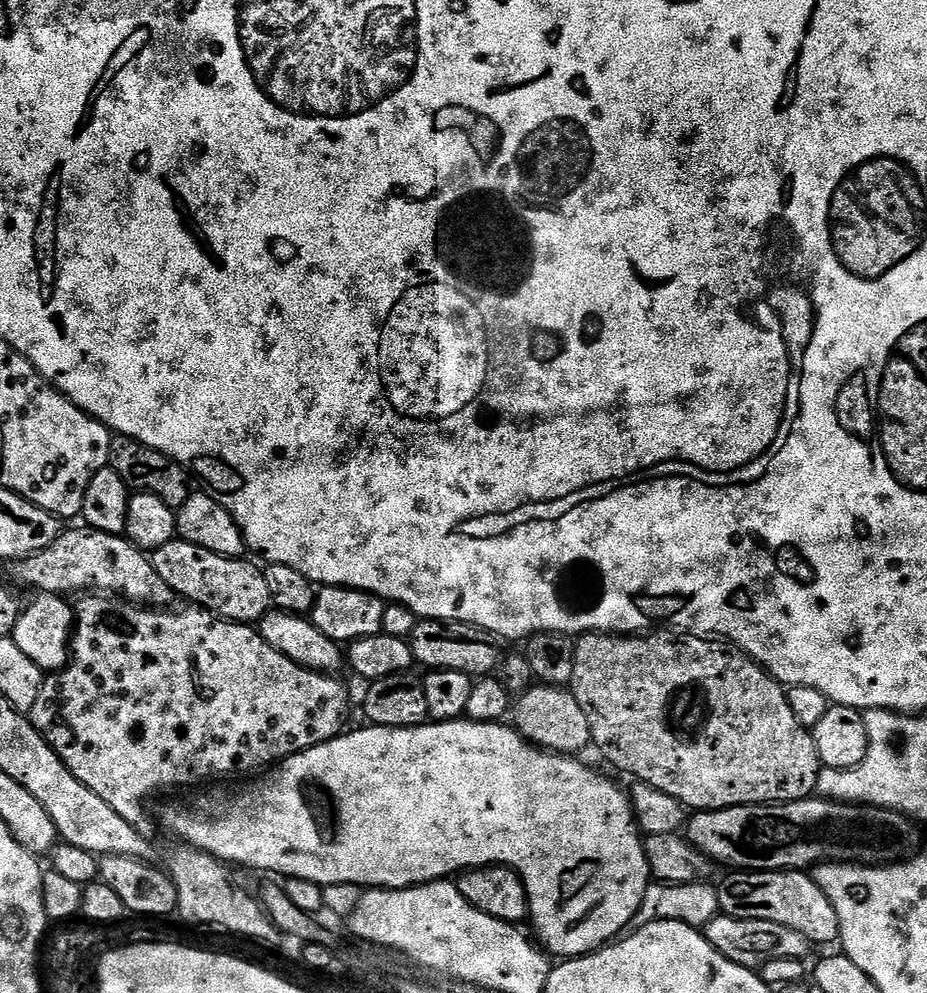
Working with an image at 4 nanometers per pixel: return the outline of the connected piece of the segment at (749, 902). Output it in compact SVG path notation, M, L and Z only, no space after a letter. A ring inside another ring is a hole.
M736 870L718 884L720 893L720 912L734 918L778 922L778 926L790 926L798 930L813 945L833 944L840 939L838 914L830 906L830 898L822 894L811 875L800 870L783 872L754 872Z

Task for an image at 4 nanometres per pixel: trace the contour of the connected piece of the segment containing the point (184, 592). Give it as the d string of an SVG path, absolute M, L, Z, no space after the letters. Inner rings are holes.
M179 538L155 549L150 559L154 570L158 570L158 578L162 578L177 597L185 596L188 602L223 619L252 626L272 608L263 571L247 564L247 559L214 554Z

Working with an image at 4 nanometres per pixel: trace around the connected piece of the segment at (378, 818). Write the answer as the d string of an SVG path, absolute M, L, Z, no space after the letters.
M461 718L419 724L413 728L363 727L357 732L345 731L325 744L288 756L267 773L269 776L265 780L248 784L237 792L208 792L189 804L168 804L164 808L164 824L180 842L208 852L217 861L227 862L232 866L245 864L248 868L277 872L280 875L277 877L280 878L302 878L321 886L355 884L365 889L412 888L415 884L429 884L431 880L437 879L440 852L488 852L489 865L513 868L522 878L528 895L530 924L536 927L535 939L556 958L586 956L615 941L628 928L630 918L634 918L646 894L650 873L642 833L634 819L632 801L625 789L623 792L614 781L587 768L575 755L545 752L543 748L537 748L535 744L525 740L515 727L504 722L491 724Z

